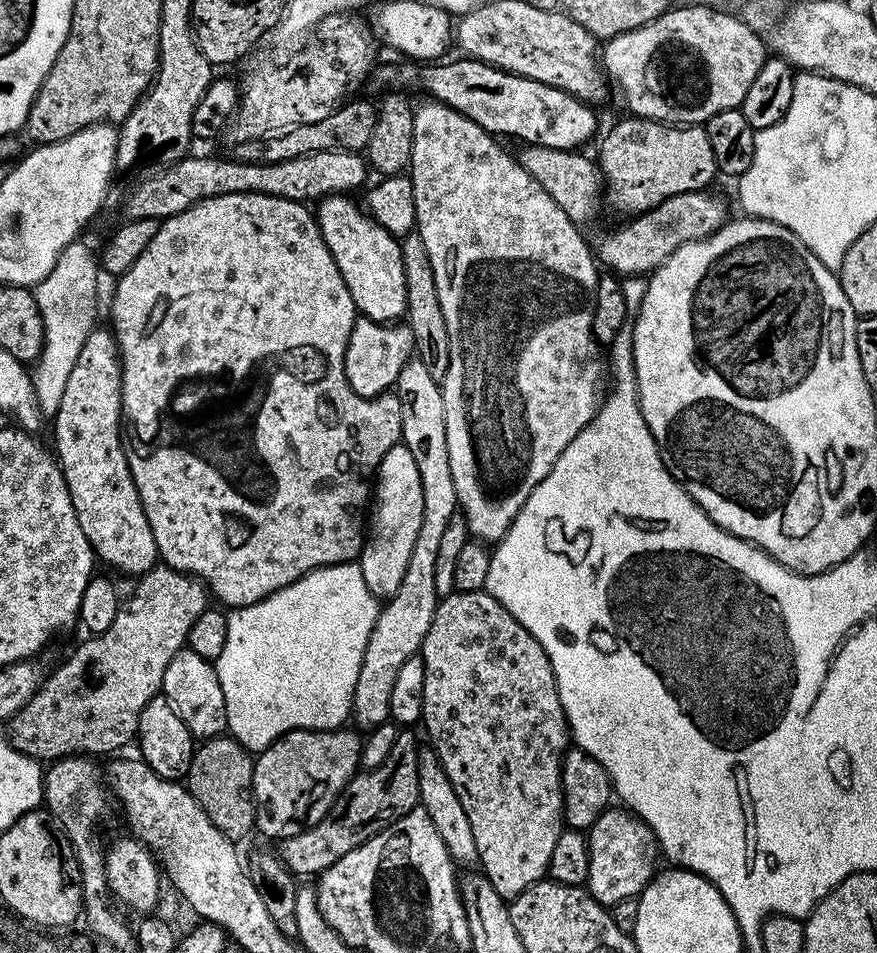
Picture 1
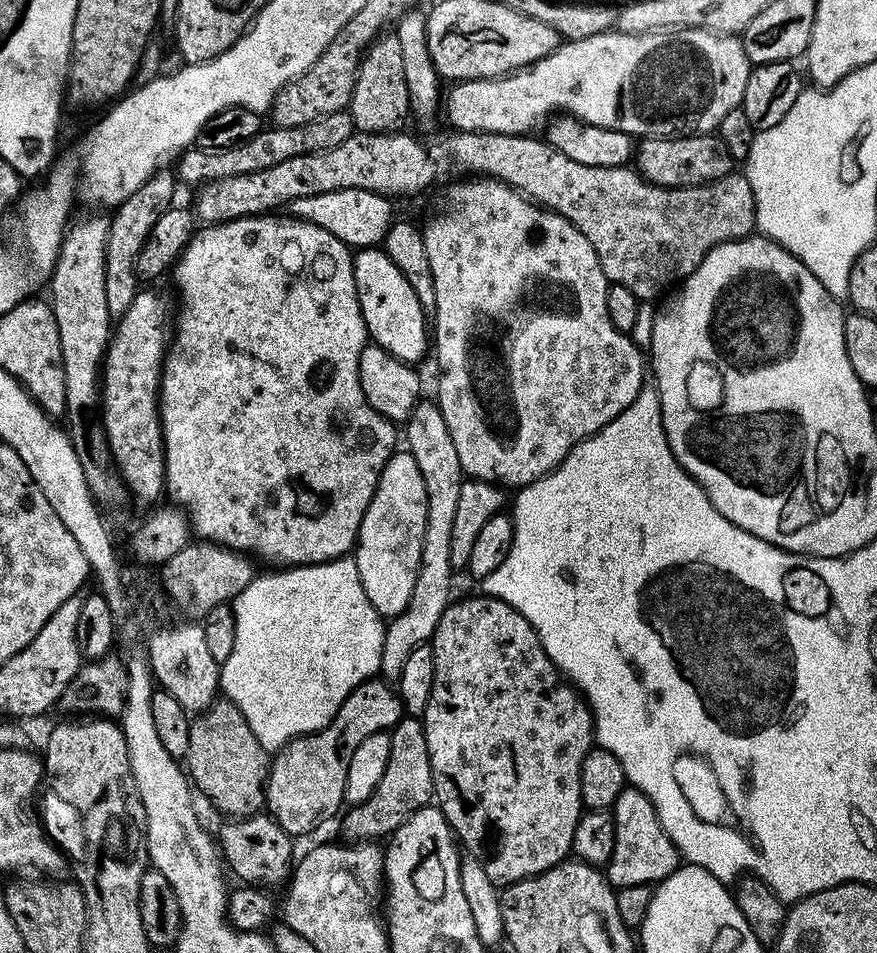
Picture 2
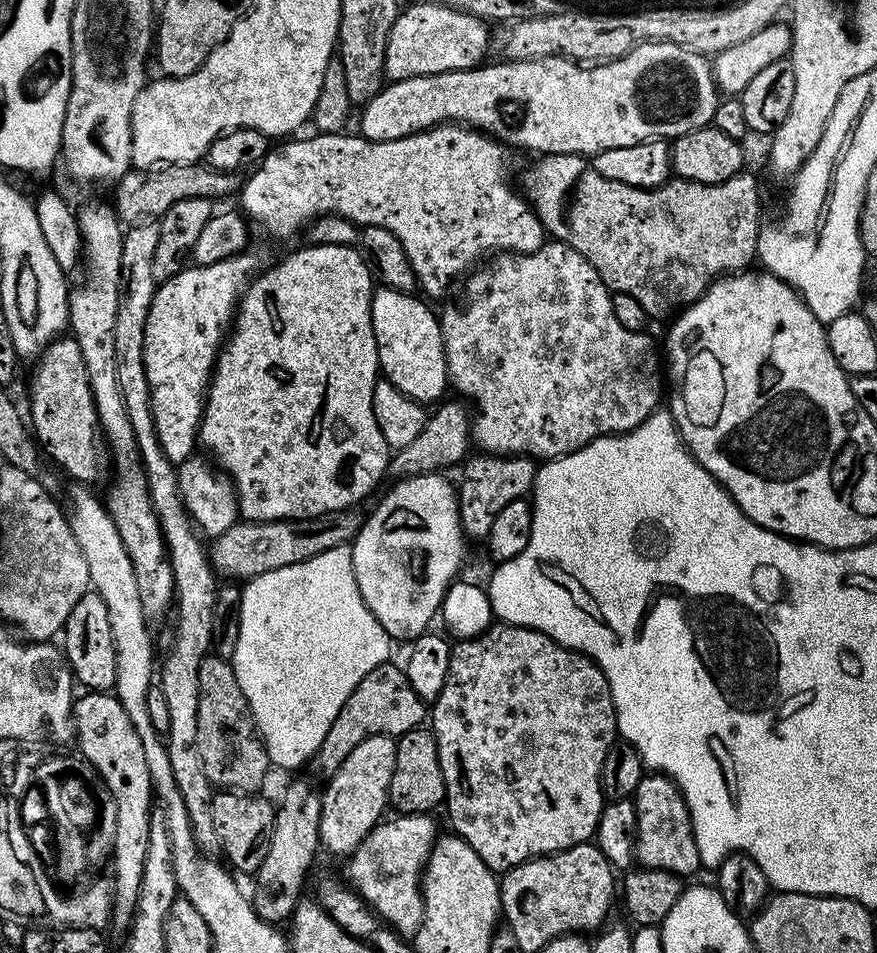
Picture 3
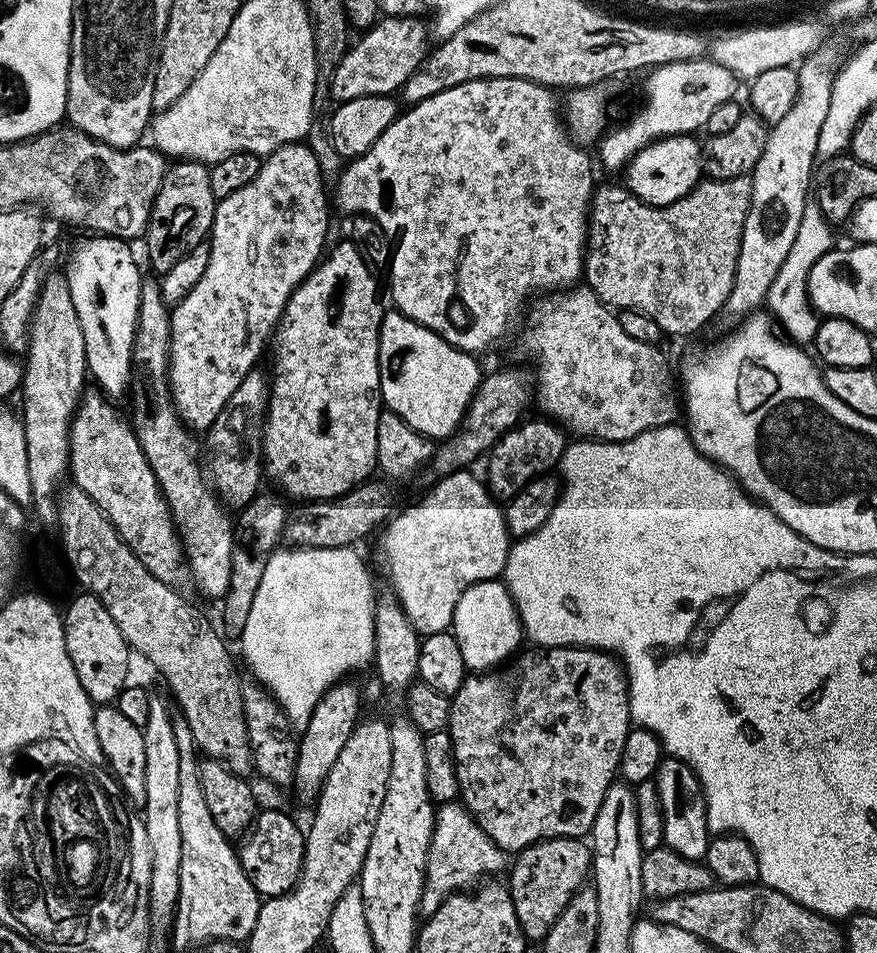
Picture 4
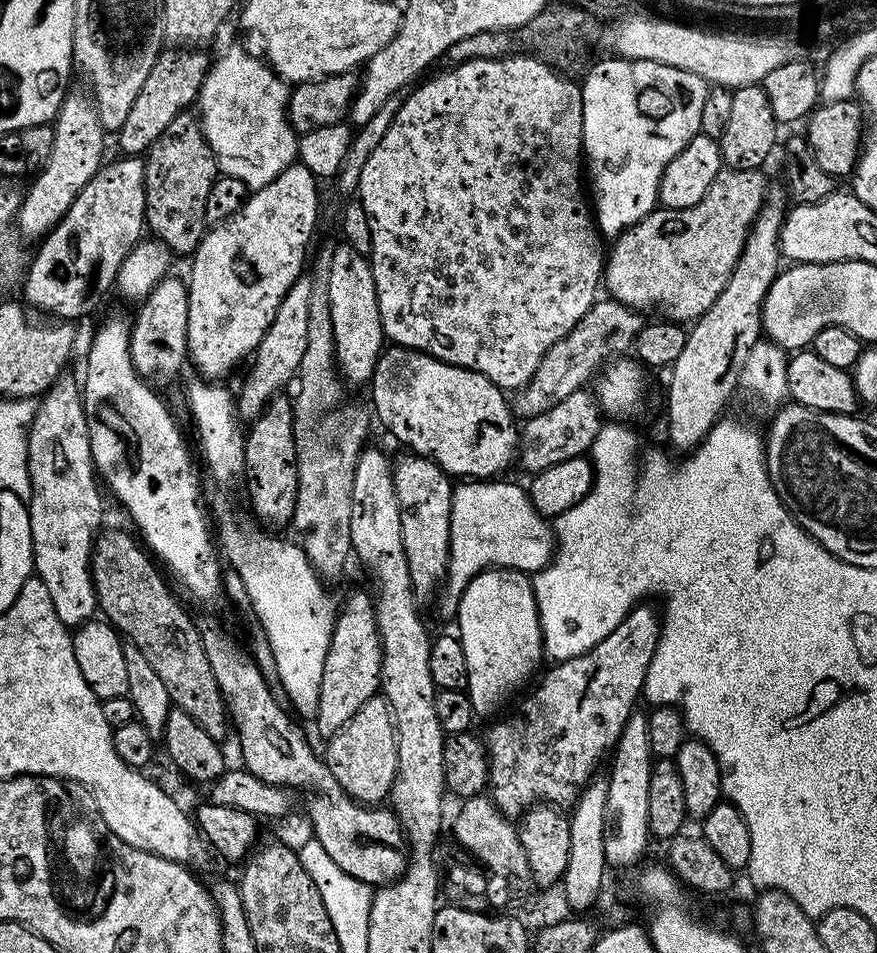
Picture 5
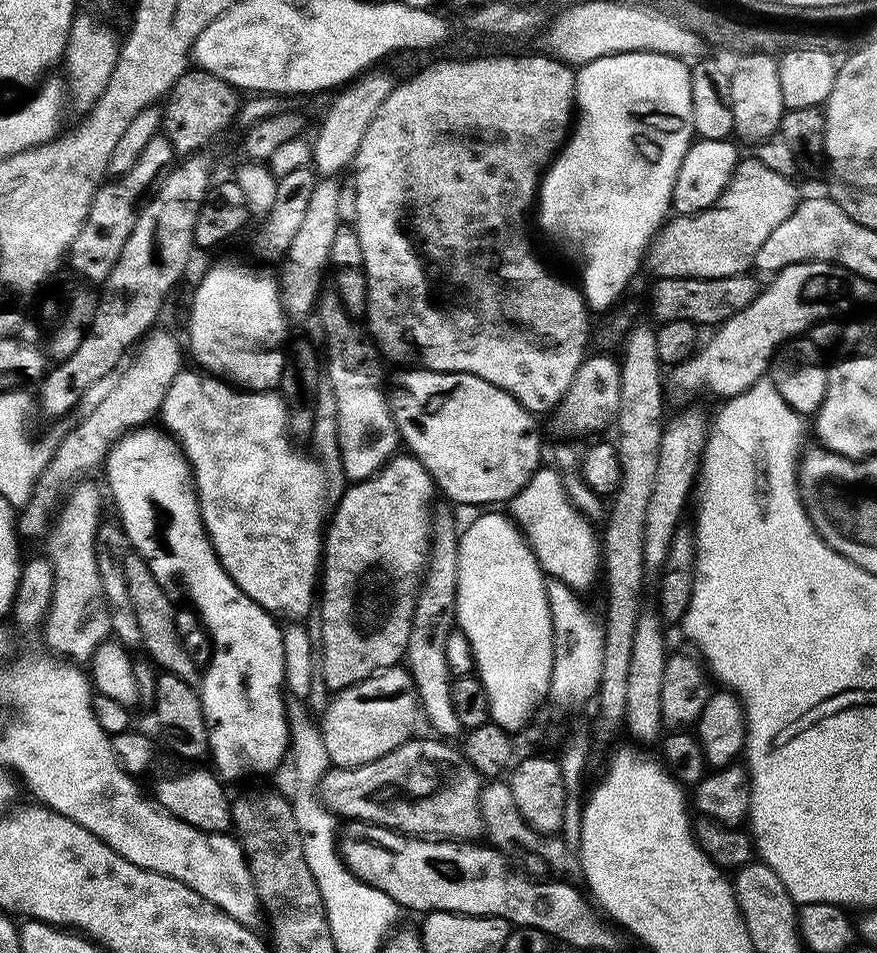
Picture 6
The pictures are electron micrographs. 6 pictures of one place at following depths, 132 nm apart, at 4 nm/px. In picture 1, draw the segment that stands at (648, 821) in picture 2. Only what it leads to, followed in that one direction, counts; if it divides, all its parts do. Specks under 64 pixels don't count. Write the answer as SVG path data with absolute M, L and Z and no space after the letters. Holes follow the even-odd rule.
M610 806L597 818L591 828L587 829L586 835L590 850L590 872L586 887L588 893L598 903L611 906L622 902L622 898L639 897L640 893L652 883L654 879L652 867L656 864L656 856L658 857L656 836L635 812L624 806Z

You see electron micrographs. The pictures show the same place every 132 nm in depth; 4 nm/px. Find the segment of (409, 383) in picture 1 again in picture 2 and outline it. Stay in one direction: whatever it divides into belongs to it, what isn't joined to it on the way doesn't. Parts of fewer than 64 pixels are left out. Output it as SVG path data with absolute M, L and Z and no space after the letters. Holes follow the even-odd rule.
M417 403L402 428L402 436L408 439L406 451L418 462L422 470L422 482L426 486L426 526L420 545L420 562L412 600L402 614L391 617L384 629L384 645L380 659L379 675L385 681L399 681L406 658L420 644L428 644L436 632L442 614L448 609L454 569L450 562L450 533L454 527L454 514L458 507L458 490L465 482L464 471L458 462L458 450L454 450L454 438L450 438L450 426L442 418L439 403Z

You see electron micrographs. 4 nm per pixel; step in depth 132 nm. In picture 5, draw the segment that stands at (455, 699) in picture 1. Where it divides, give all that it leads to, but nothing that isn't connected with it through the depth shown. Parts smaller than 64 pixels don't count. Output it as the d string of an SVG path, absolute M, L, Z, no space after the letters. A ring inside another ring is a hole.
M637 603L614 630L604 634L602 642L577 651L569 660L553 663L540 685L517 708L505 720L490 725L488 733L483 733L488 750L488 788L502 815L519 818L541 802L555 802L560 806L575 804L576 797L593 779L595 772L592 771L599 766L604 751L606 756L609 750L615 749L626 722L637 707L636 699L641 699L646 674L658 646L662 616L648 604L651 603Z

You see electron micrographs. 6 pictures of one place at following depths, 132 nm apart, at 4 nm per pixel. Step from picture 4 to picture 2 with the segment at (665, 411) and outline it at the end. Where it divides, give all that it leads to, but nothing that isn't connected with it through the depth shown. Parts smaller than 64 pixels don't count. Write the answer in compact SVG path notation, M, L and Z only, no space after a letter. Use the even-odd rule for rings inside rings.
M460 178L449 184L452 185L448 188L448 213L434 217L422 228L436 291L434 356L436 352L436 364L440 367L440 413L442 418L446 418L446 426L450 426L450 438L454 438L454 450L458 450L458 462L465 477L488 480L491 484L501 486L533 484L553 472L577 444L599 432L614 418L618 418L622 410L632 405L634 398L641 395L643 389L640 387L644 384L646 360L640 357L641 349L631 335L618 331L610 322L610 314L606 310L610 281L604 277L598 254L594 254L594 246L586 242L586 234L582 234L582 230L500 180Z

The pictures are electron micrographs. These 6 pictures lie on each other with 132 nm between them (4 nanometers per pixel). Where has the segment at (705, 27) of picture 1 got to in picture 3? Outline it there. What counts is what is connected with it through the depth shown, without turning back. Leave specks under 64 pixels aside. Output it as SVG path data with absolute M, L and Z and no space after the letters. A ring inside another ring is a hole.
M648 40L644 44L634 46L624 56L619 56L617 60L596 62L591 66L569 60L566 56L543 56L533 60L504 60L499 63L485 62L475 68L463 68L457 72L411 76L405 80L385 83L380 92L374 94L374 98L370 98L370 102L359 109L359 135L364 136L367 140L397 140L412 136L416 132L424 132L427 128L435 128L437 124L463 124L481 132L487 132L488 135L499 138L505 145L511 146L513 144L516 148L525 148L528 152L536 152L532 154L570 154L574 152L588 158L597 152L614 150L622 146L634 146L637 140L675 138L699 128L707 128L711 125L714 110L720 105L722 99L721 93L716 87L716 75L712 73L712 60L702 55L701 52L695 52L685 48L683 44L675 44L669 40Z

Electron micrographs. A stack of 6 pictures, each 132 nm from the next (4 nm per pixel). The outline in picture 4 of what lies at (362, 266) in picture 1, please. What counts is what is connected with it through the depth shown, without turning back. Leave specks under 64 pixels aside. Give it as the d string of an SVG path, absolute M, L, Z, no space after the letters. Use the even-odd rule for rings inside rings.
M395 310L385 311L380 323L378 338L378 358L380 359L380 398L387 411L398 414L418 434L427 436L433 442L447 440L464 423L464 415L476 387L480 385L482 371L475 355L463 352L450 342L446 342L434 330L406 318Z

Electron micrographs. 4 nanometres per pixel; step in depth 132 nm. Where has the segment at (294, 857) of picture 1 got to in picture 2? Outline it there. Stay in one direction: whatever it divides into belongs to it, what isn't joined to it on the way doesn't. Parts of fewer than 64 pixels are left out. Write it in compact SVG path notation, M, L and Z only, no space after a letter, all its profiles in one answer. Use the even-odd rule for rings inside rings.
M405 715L390 735L390 762L386 774L382 774L382 782L366 798L366 802L351 805L343 813L344 836L348 842L376 842L383 838L391 837L392 833L406 822L406 818L413 816L419 808L429 807L432 795L432 771L430 758L426 750L426 734L424 733L423 719Z

